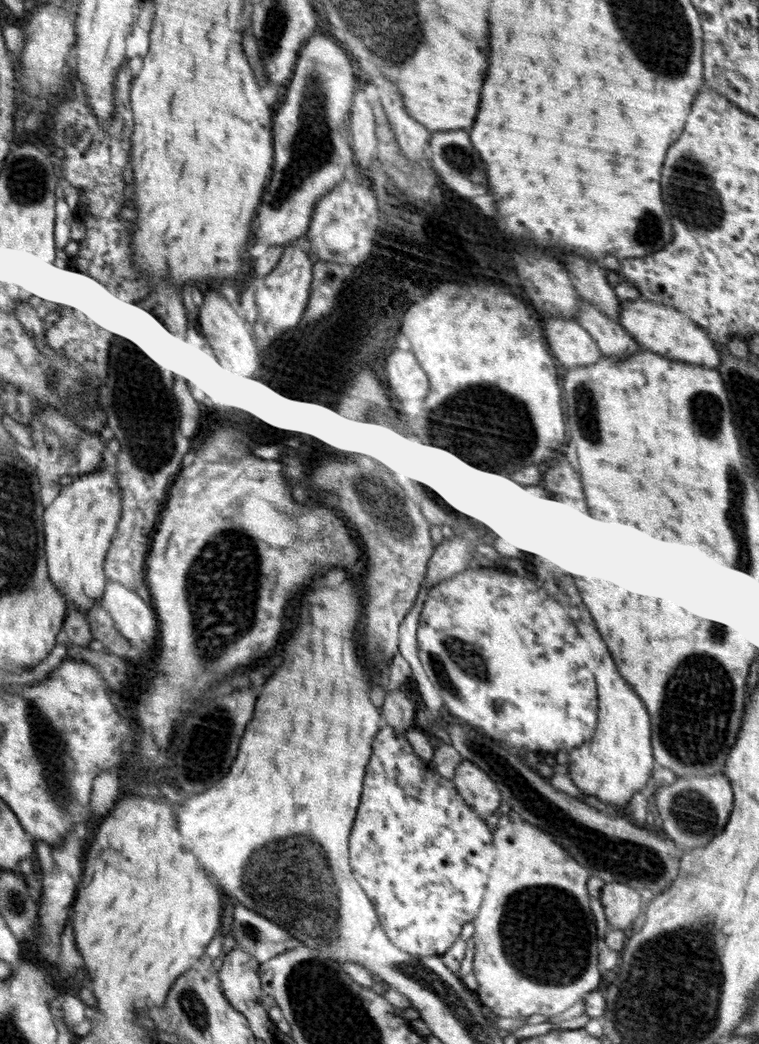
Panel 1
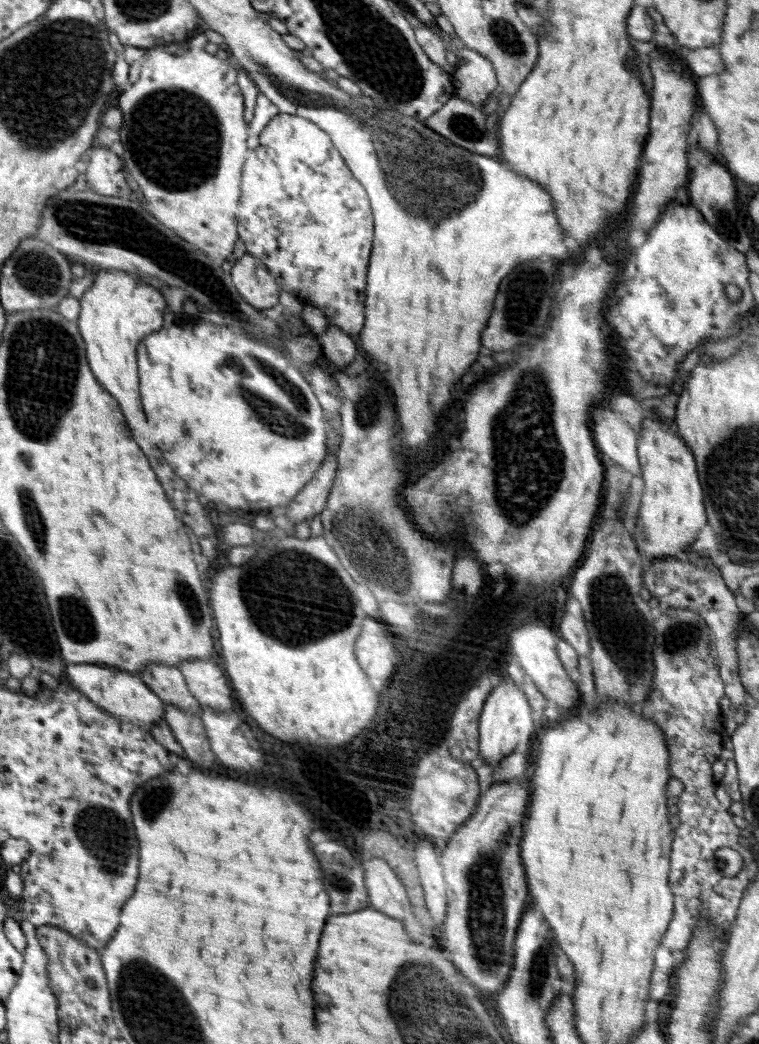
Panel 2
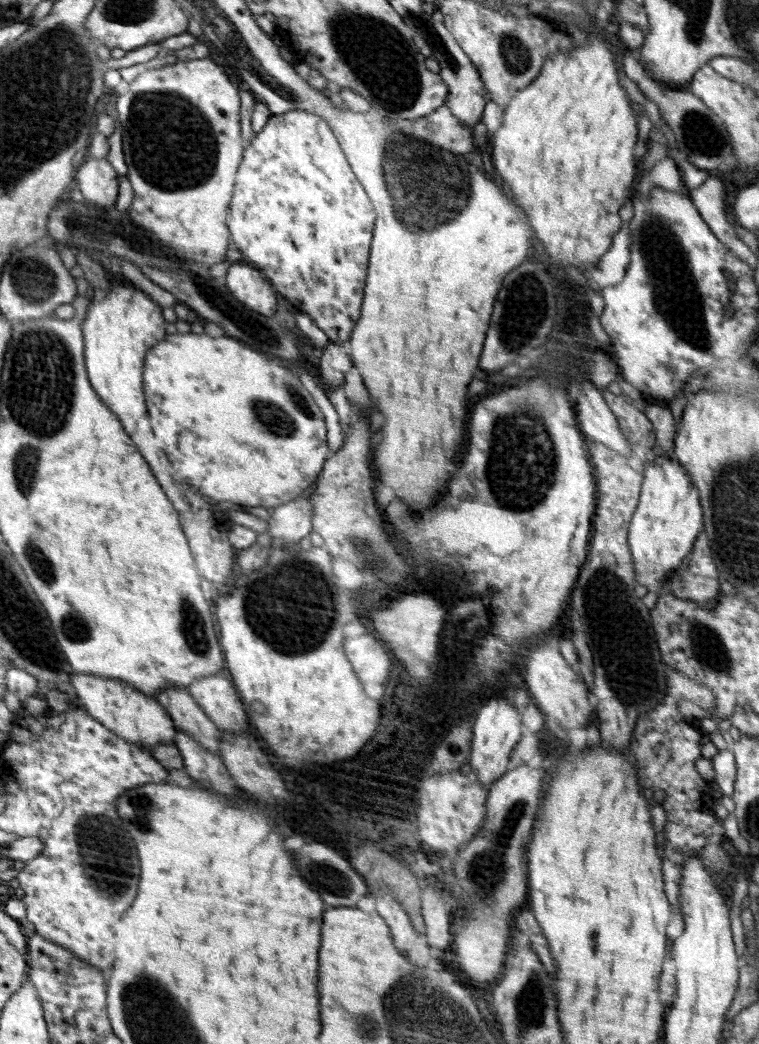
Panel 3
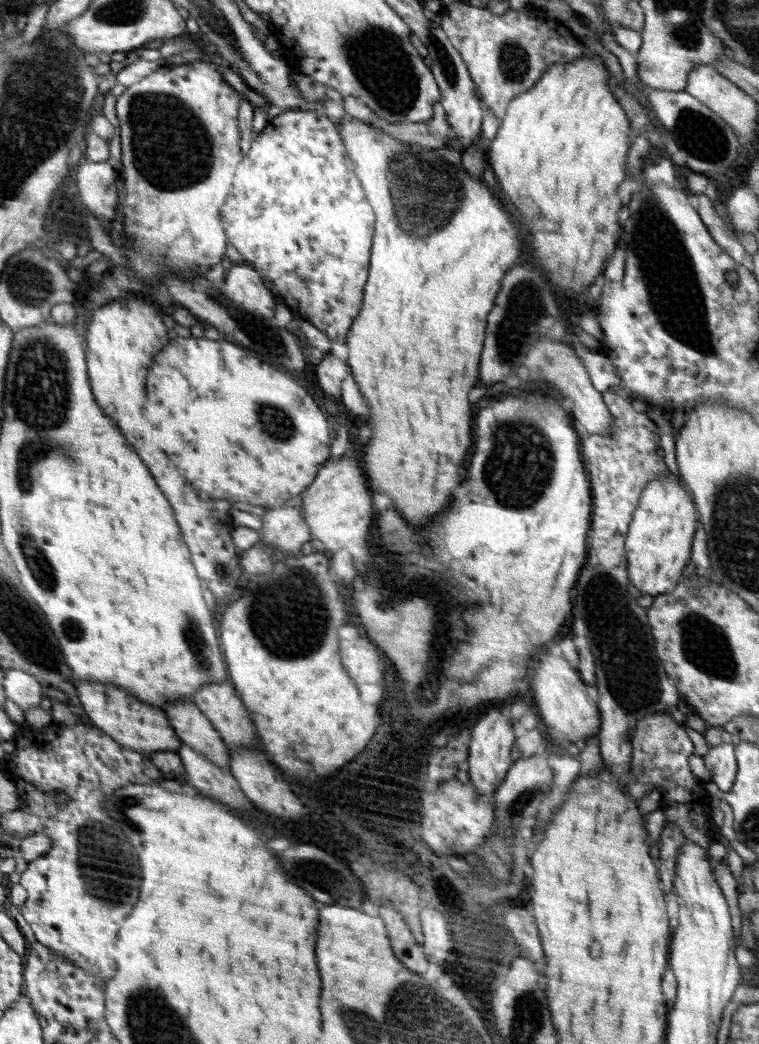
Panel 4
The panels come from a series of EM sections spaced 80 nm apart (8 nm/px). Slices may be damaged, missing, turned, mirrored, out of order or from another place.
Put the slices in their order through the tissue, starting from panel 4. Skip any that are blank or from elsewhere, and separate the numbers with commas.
4, 3, 1, 2

